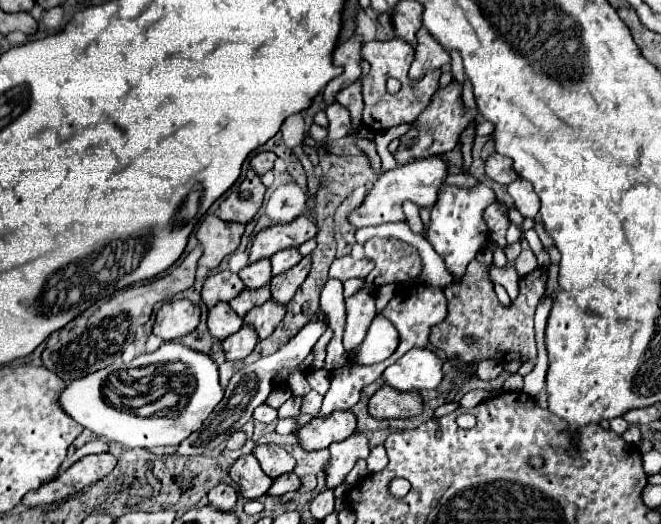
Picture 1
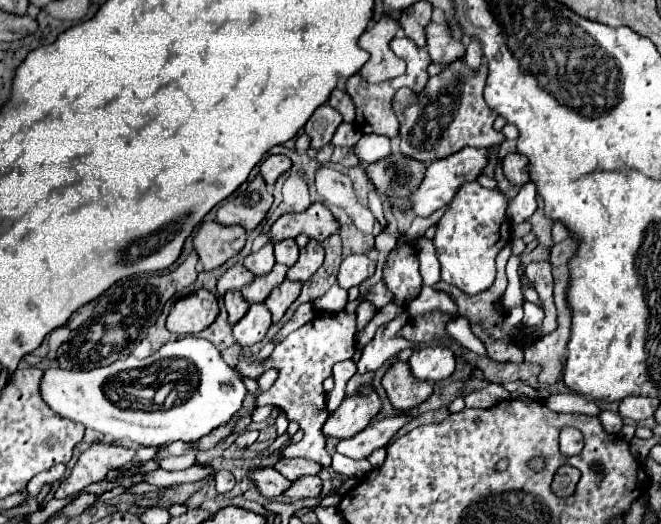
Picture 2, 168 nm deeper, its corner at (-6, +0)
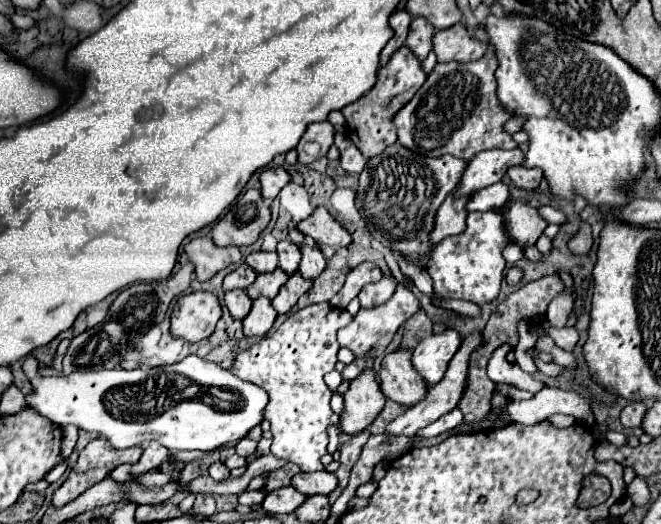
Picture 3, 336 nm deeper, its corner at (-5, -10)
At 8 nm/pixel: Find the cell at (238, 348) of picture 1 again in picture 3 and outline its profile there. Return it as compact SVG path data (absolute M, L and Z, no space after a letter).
M258 298L252 302L250 314L244 318L244 336L264 336L276 320L276 310L272 308L268 298Z

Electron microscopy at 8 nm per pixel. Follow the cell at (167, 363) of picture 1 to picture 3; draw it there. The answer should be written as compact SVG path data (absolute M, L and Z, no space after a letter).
M196 354L186 356L176 364L156 366L150 370L102 370L102 372L76 372L70 376L38 376L38 360L26 358L24 372L32 382L32 392L26 394L26 404L40 412L44 418L56 418L56 424L74 424L80 430L96 432L104 436L118 450L146 446L156 440L170 452L176 450L214 450L226 442L240 440L250 428L262 422L262 410L268 402L268 394L256 384L236 378L230 370L208 362Z

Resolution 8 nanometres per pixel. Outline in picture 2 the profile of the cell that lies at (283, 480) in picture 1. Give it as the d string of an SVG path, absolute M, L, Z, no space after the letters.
M303 476L301 480L295 480L283 496L289 500L301 500L301 498L315 498L321 494L321 478L319 476Z

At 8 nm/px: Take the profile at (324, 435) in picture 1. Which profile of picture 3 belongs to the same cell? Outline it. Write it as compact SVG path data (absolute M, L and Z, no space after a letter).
M364 370L350 382L344 394L344 412L340 414L340 428L344 434L358 434L368 428L384 408L384 394L372 370Z

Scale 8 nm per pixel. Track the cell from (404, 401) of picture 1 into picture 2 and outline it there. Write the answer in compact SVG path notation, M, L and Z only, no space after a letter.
M393 360L383 376L383 388L397 410L413 410L433 394L433 386L425 380L417 380L411 368L403 360Z

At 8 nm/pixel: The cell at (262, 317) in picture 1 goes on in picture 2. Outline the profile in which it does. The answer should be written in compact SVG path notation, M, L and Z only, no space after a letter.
M283 280L277 288L273 288L273 292L265 300L269 312L273 314L273 322L279 322L283 318L285 310L297 300L299 292L301 292L301 282L293 280Z

